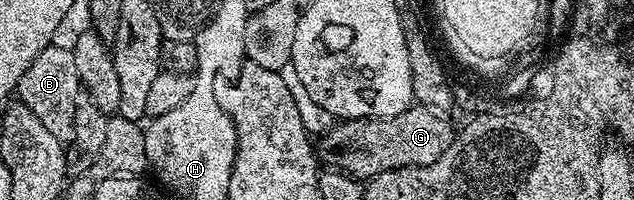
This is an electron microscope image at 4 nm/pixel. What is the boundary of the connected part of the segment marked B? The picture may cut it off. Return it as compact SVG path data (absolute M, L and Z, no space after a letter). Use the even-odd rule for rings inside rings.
M50 44L24 70L16 89L17 99L36 118L40 118L48 131L51 132L52 138L56 138L63 146L71 144L76 134L76 98L78 93L83 91L80 82L80 74L76 74L76 58L73 51L68 48L61 48L55 44Z

